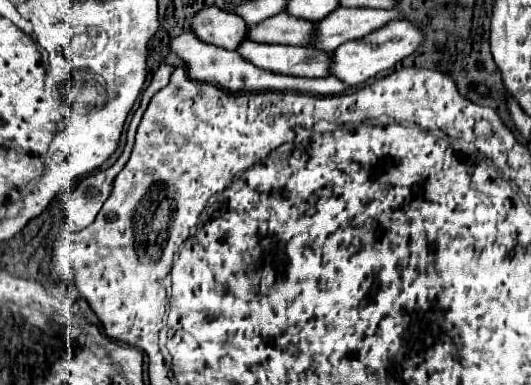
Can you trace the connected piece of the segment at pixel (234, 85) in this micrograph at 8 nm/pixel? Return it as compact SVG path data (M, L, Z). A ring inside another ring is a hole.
M185 32L181 36L175 36L169 44L169 52L177 54L185 66L187 72L193 80L199 82L211 82L217 84L229 92L249 92L249 90L291 90L291 92L309 92L309 94L321 94L321 96L331 96L331 94L341 94L347 86L339 82L335 76L325 76L325 78L299 78L299 76L285 76L285 74L275 74L267 72L261 68L255 68L247 60L243 60L237 52L217 48L213 44L201 42L195 34Z

